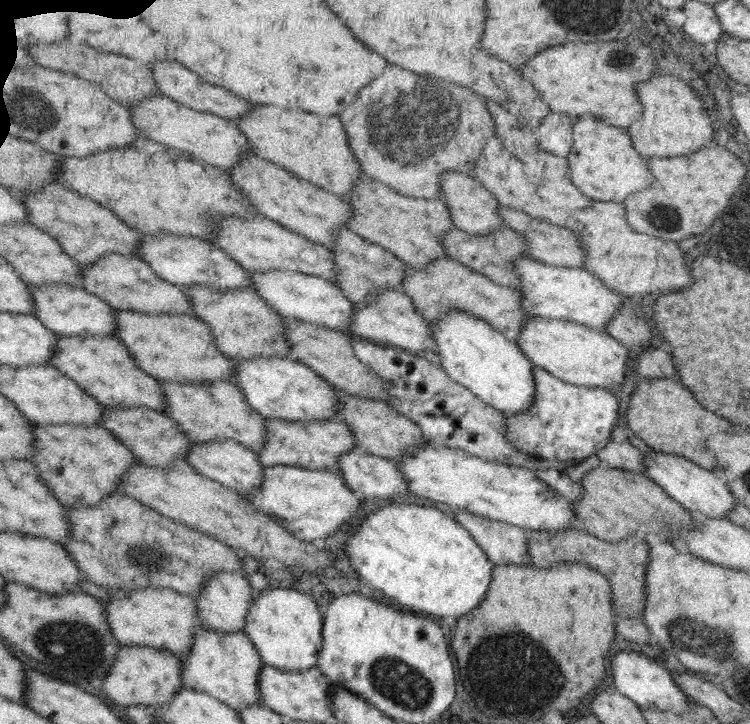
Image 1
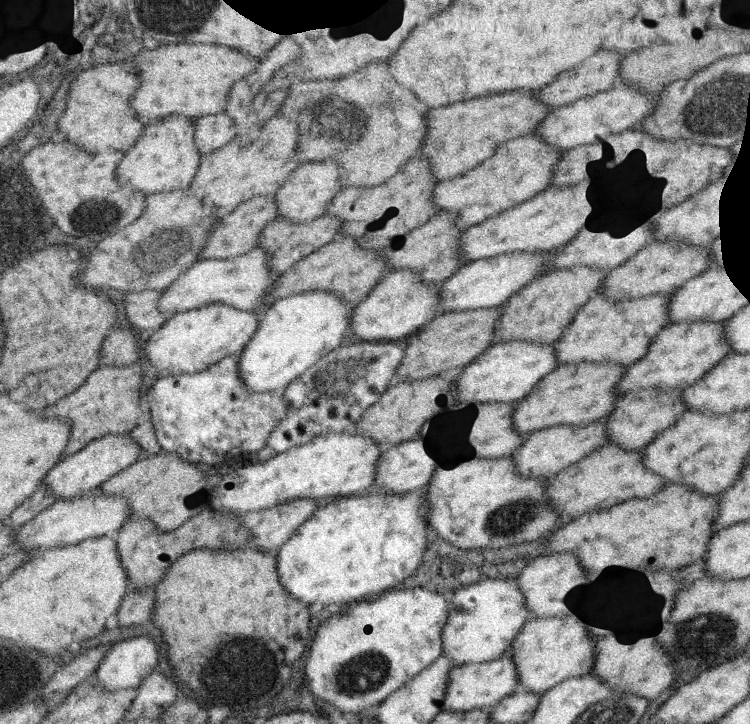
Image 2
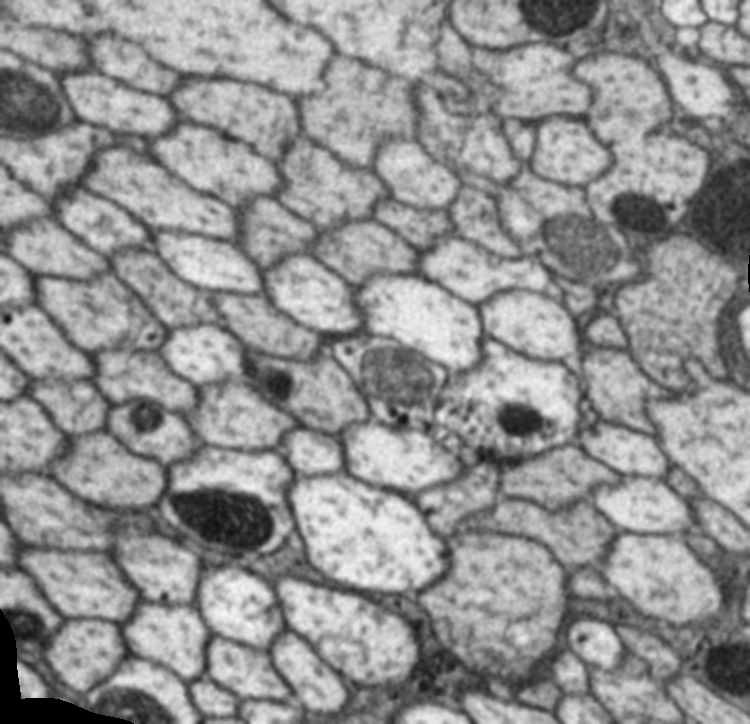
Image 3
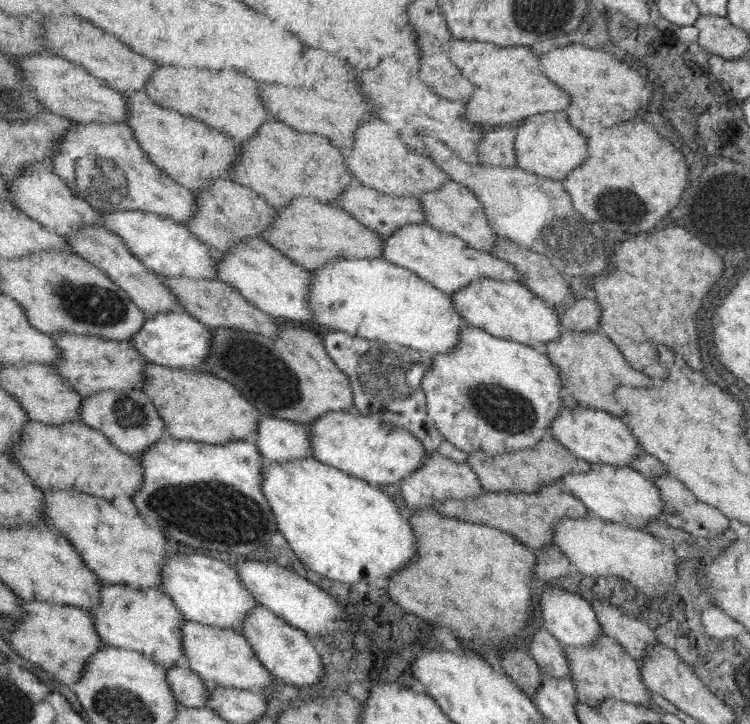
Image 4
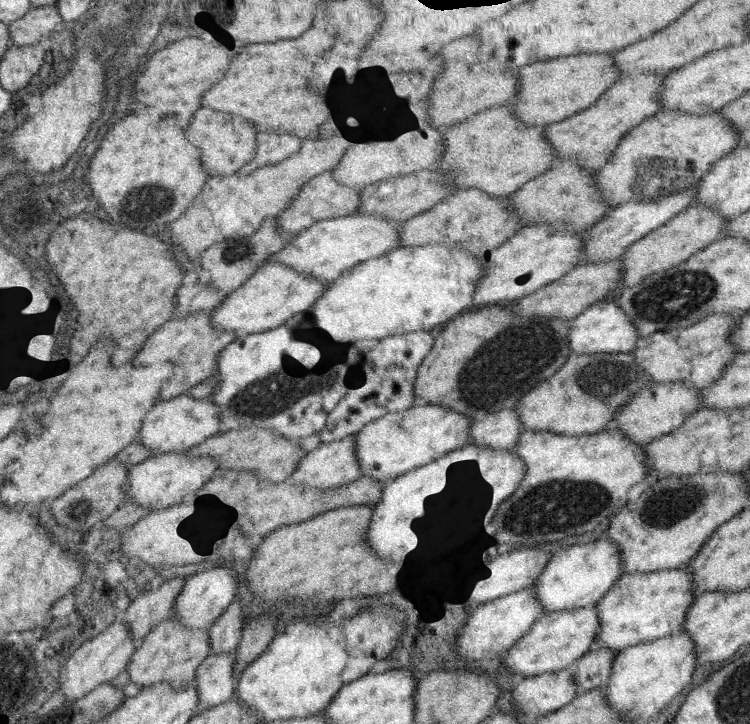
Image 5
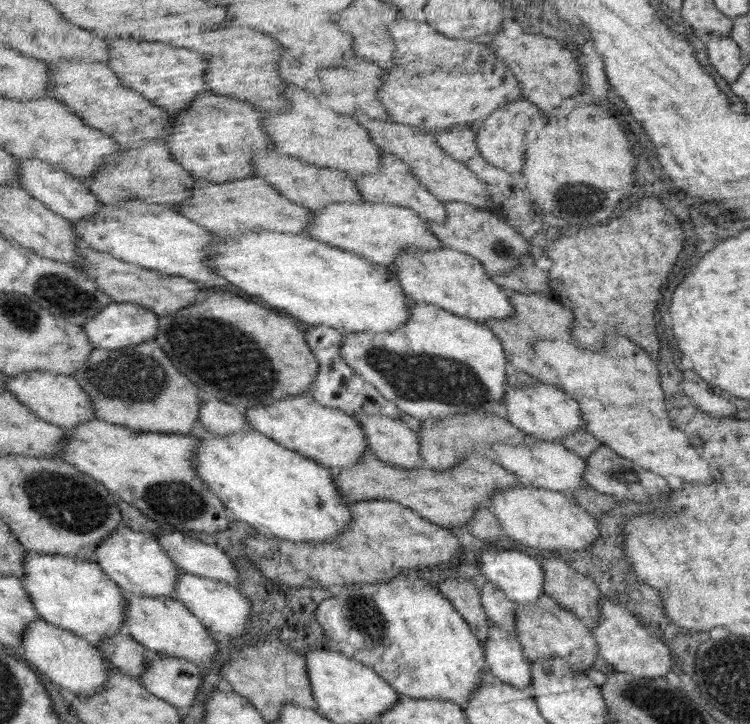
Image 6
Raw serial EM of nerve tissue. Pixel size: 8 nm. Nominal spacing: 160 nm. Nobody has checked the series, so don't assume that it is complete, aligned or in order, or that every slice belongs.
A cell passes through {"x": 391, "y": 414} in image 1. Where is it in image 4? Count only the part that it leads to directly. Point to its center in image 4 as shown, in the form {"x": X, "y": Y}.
{"x": 290, "y": 378}

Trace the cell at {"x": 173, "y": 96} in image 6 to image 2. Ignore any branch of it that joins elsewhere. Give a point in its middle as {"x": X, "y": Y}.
{"x": 458, "y": 137}

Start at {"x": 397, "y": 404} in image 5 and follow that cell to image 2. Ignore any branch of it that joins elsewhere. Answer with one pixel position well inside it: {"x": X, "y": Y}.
{"x": 329, "y": 396}

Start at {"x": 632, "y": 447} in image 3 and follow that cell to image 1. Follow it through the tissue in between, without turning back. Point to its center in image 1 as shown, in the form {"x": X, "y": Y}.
{"x": 699, "y": 491}

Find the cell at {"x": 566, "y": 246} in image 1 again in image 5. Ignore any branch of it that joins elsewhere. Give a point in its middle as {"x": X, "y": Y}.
{"x": 321, "y": 197}

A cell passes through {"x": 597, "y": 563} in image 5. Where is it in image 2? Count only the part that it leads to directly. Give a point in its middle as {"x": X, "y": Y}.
{"x": 488, "y": 614}

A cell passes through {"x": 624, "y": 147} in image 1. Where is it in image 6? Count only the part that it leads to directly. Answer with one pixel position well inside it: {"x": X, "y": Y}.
{"x": 502, "y": 138}

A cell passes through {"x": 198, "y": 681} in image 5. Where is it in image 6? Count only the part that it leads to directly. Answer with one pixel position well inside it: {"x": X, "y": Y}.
{"x": 503, "y": 655}

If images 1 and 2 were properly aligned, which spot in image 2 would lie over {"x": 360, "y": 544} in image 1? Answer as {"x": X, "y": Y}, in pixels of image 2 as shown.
{"x": 389, "y": 544}

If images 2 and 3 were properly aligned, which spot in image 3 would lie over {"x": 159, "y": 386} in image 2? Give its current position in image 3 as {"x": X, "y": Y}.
{"x": 590, "y": 386}

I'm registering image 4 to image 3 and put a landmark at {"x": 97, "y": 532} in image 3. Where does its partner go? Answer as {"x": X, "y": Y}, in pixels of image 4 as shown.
{"x": 97, "y": 532}

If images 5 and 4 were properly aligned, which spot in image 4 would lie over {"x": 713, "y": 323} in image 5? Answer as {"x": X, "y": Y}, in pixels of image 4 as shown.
{"x": 36, "y": 323}

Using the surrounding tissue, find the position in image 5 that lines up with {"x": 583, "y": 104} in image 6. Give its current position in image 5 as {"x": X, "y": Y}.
{"x": 166, "y": 104}

